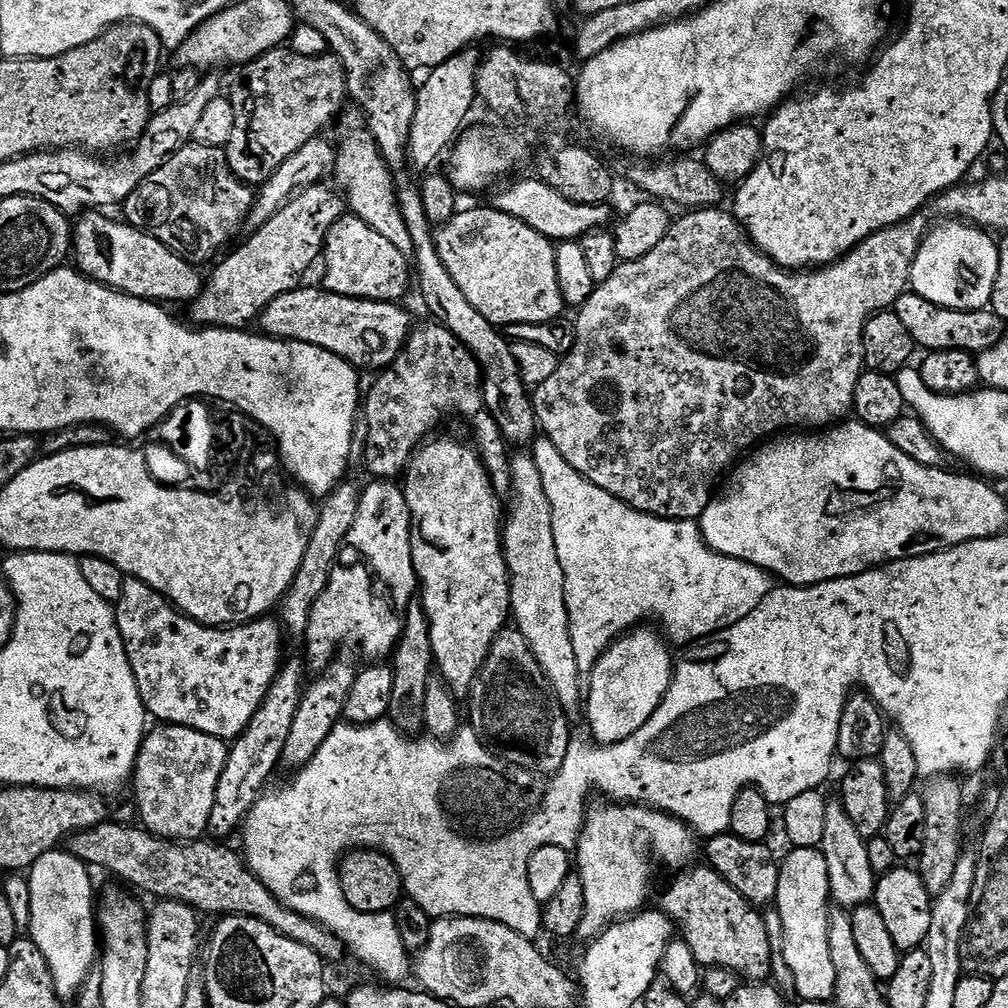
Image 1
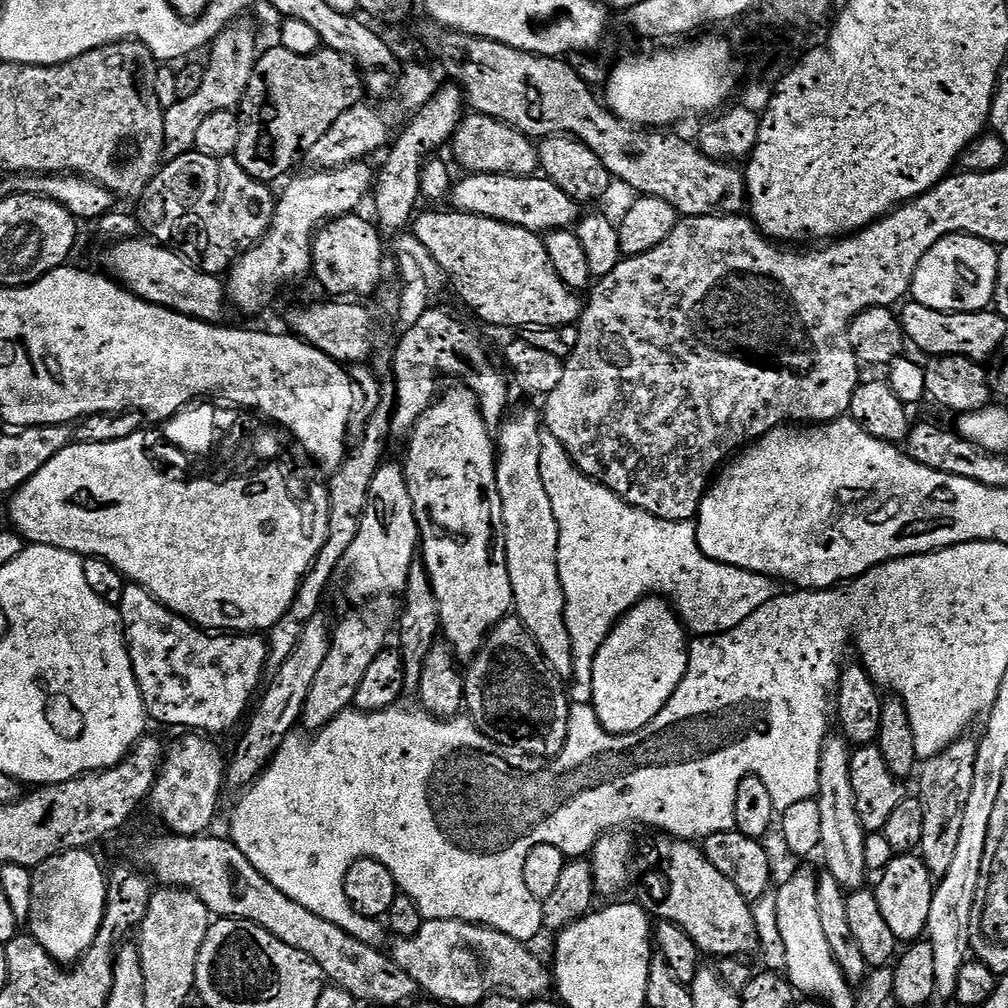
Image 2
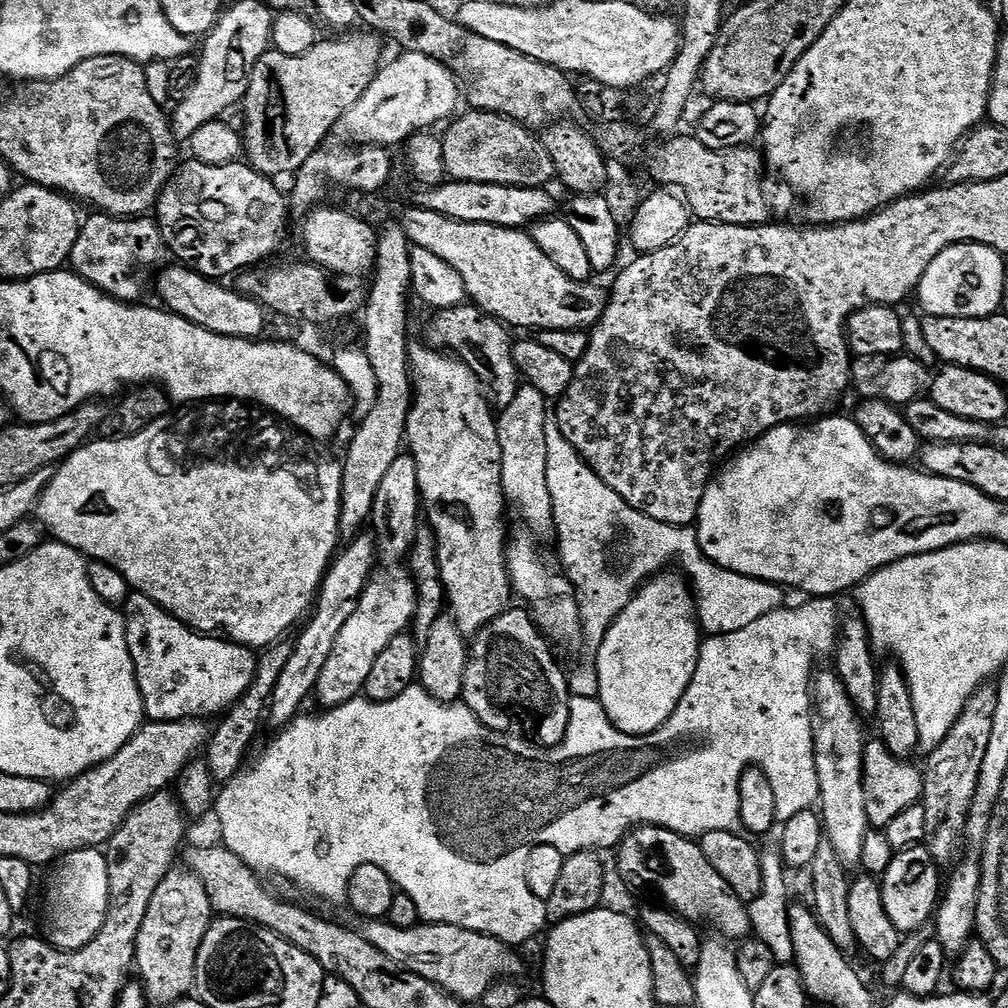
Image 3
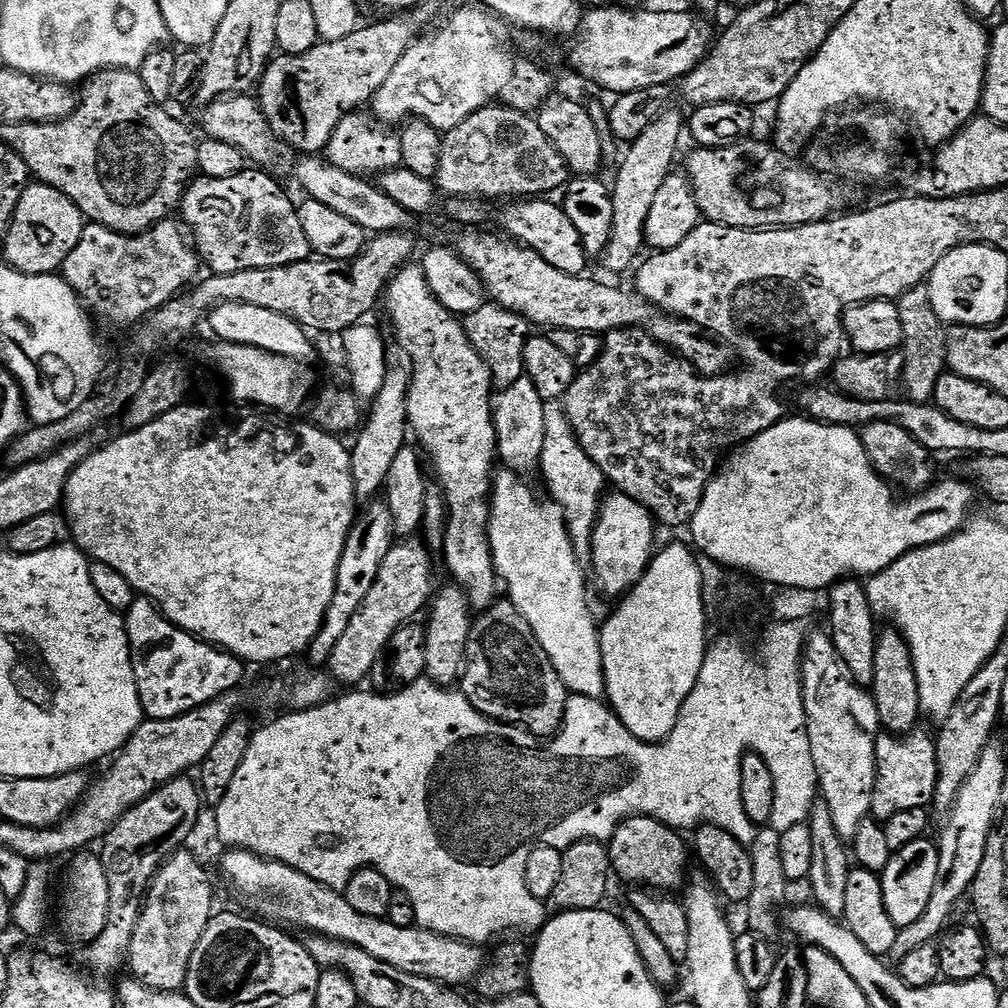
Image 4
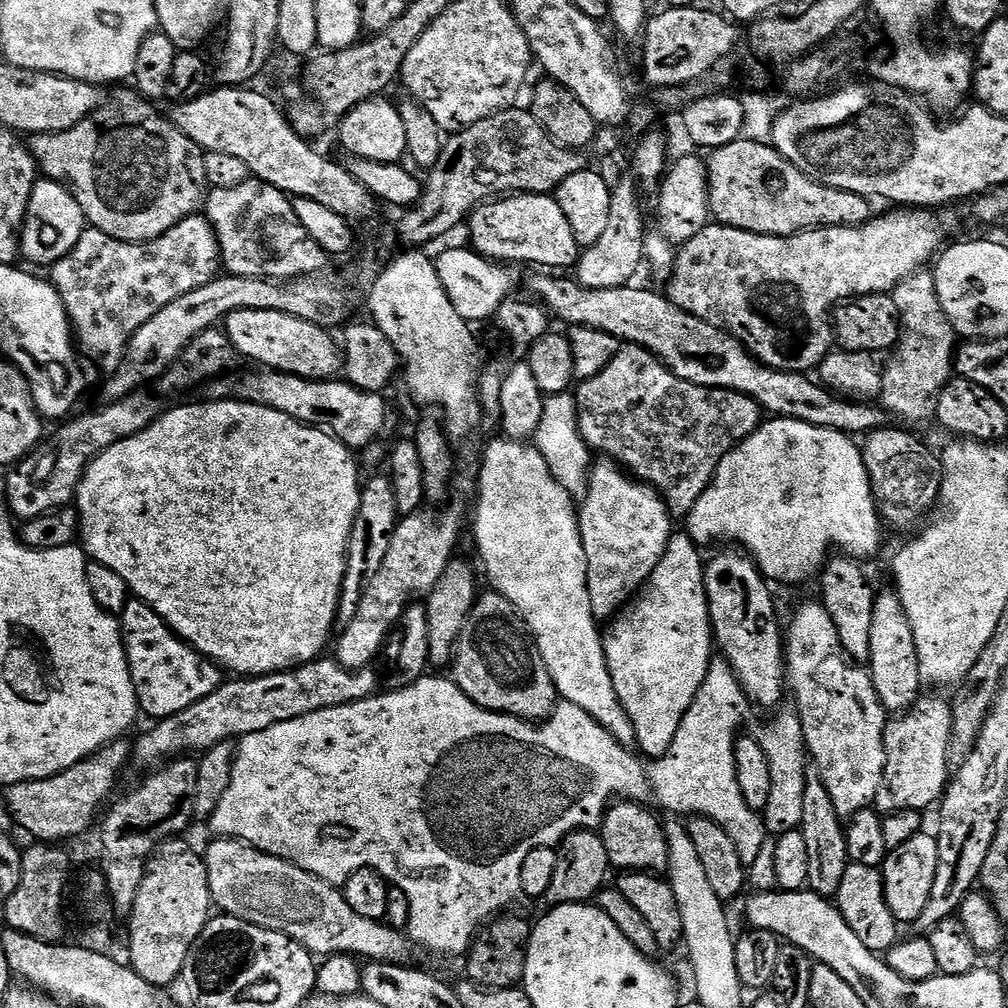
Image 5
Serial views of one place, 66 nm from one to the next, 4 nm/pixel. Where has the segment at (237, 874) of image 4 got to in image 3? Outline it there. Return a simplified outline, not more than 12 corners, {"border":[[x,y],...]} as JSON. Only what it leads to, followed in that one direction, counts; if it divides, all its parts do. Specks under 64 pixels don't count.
{"border":[[369,920],[364,937],[390,962],[461,1002],[516,978],[498,938],[462,926],[399,928]]}

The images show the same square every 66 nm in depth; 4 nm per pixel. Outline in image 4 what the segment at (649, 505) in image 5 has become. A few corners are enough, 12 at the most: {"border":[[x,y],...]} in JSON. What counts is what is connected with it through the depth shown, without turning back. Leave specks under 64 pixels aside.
{"border":[[605,495],[592,532],[592,572],[623,597],[657,547],[652,513]]}

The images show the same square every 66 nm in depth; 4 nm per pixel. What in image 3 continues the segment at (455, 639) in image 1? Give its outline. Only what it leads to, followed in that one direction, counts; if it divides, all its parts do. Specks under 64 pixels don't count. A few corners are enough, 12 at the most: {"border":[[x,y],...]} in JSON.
{"border":[[408,346],[406,448],[447,611],[514,600],[502,442],[481,377]]}

